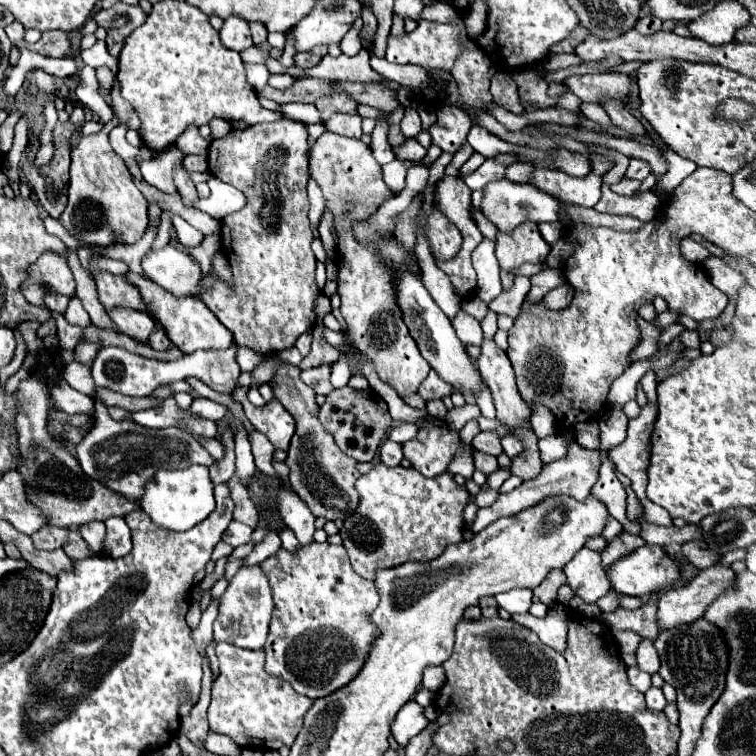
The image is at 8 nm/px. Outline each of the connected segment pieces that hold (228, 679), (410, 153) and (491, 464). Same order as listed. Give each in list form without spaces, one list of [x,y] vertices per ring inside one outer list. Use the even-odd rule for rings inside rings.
[[[225,642],[217,644],[215,650],[221,674],[213,684],[209,728],[233,738],[241,748],[279,750],[281,746],[291,746],[301,730],[303,716],[313,706],[313,700],[297,694],[289,682],[265,674],[263,650],[243,650]]]
[[[411,138],[411,140],[407,140],[403,146],[393,148],[393,152],[395,152],[395,156],[397,156],[399,160],[421,162],[421,160],[425,158],[425,152],[427,152],[427,150],[425,150],[421,144],[415,144],[415,138]]]
[[[477,452],[477,454],[475,454],[475,468],[483,470],[483,472],[489,476],[493,470],[499,468],[499,464],[497,464],[497,458],[495,458],[495,456],[489,456],[489,454],[483,454],[483,452]]]

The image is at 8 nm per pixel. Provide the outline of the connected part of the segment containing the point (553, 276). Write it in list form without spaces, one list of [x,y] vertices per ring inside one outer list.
[[[543,268],[539,274],[531,276],[531,292],[529,292],[529,300],[531,302],[539,302],[547,292],[551,292],[553,288],[557,288],[559,284],[563,284],[563,274],[561,270],[553,270],[553,268]]]

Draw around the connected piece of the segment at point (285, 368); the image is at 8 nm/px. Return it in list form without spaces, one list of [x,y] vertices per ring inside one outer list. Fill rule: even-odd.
[[[273,350],[269,354],[259,354],[259,356],[261,356],[261,364],[265,364],[267,360],[275,362],[275,374],[271,380],[273,394],[285,406],[285,410],[295,418],[295,426],[297,426],[285,460],[285,464],[291,470],[289,476],[291,486],[315,516],[323,516],[327,520],[345,520],[357,508],[355,480],[361,476],[355,470],[357,462],[341,454],[333,436],[319,422],[319,406],[315,404],[315,390],[305,386],[305,382],[299,378],[301,370],[293,364],[281,362],[277,354],[279,352]]]

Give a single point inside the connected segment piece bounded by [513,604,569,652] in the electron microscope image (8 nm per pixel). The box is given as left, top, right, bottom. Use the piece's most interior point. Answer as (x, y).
(552, 629)

